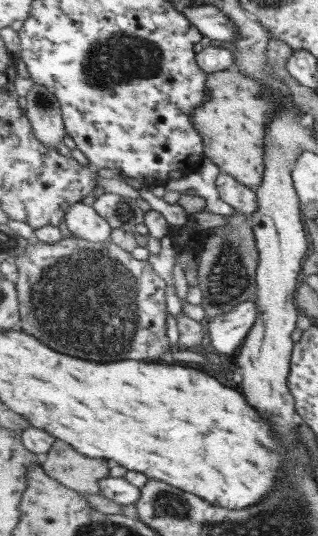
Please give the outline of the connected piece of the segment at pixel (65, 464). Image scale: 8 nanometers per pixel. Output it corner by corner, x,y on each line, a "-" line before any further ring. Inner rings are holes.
55,439
42,465
48,476
80,493
101,494
102,480
112,476
111,462
86,456
60,439

